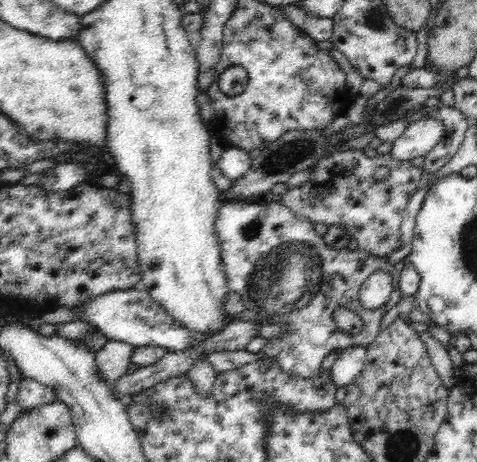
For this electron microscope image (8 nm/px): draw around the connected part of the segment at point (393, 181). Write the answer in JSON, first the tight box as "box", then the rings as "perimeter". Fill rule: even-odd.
{"box":[280,149,421,258],"perimeter":[[[352,149],[334,153],[331,157],[320,161],[312,178],[298,189],[292,188],[283,195],[283,200],[280,202],[288,205],[297,216],[308,218],[315,227],[327,227],[330,224],[344,227],[345,233],[356,240],[358,249],[380,258],[400,248],[397,238],[403,212],[410,195],[415,191],[420,175],[421,168],[414,167],[410,161],[398,162],[389,153],[368,157],[362,153],[362,150]],[[384,167],[388,168],[385,179],[376,179],[374,174],[379,168]]]}

